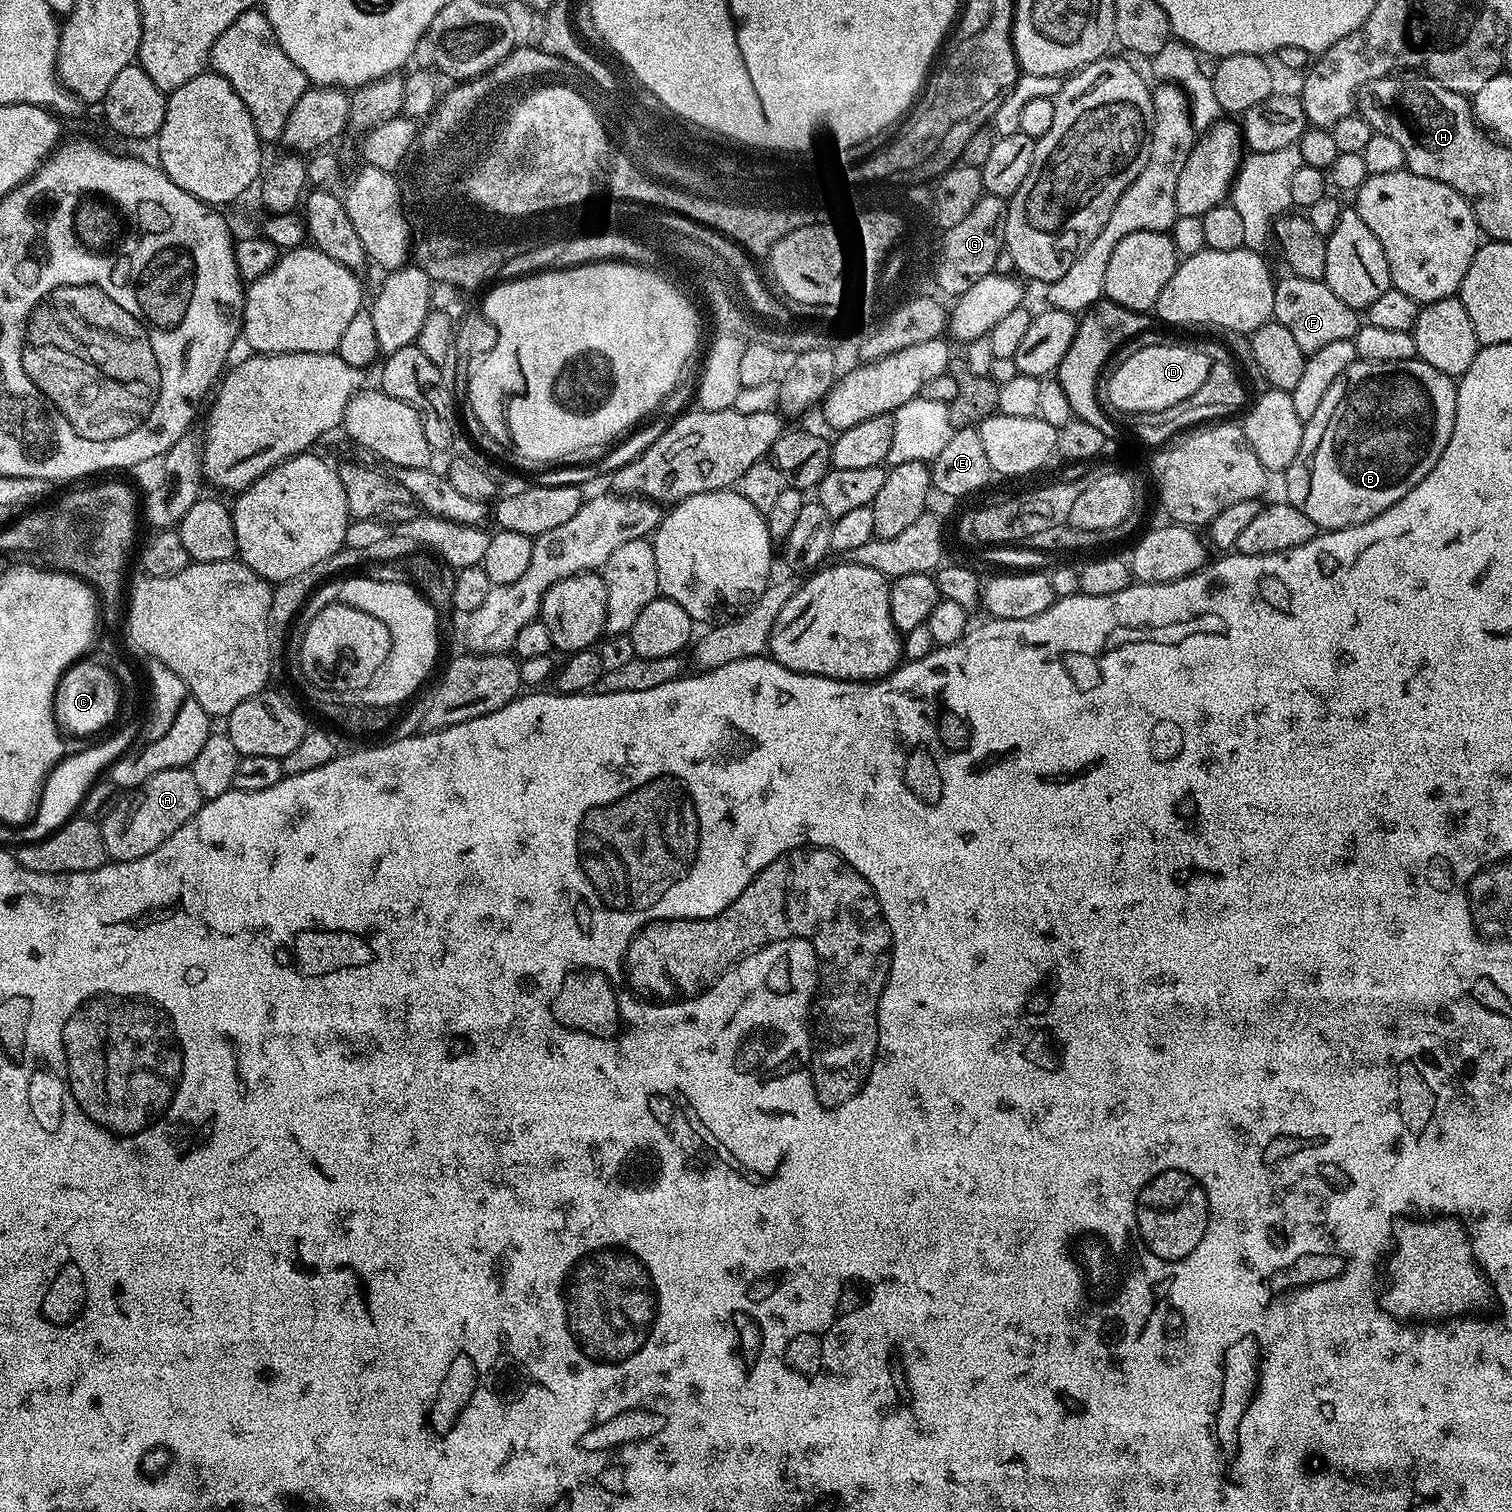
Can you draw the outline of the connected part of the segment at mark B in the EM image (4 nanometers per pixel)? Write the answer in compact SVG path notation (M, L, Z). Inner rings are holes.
M1357 358L1345 372L1338 374L1334 386L1330 386L1330 390L1326 390L1326 395L1322 398L1318 410L1314 410L1314 414L1304 425L1302 446L1298 450L1294 462L1290 462L1290 466L1282 476L1284 488L1288 491L1287 503L1302 510L1302 514L1311 518L1317 529L1320 530L1349 528L1351 524L1361 524L1378 518L1378 514L1382 514L1382 510L1390 510L1390 506L1394 506L1394 502L1406 498L1406 494L1410 494L1410 490L1414 490L1414 486L1418 486L1418 482L1422 482L1422 478L1426 478L1426 474L1430 474L1430 470L1434 470L1434 466L1438 466L1438 458L1442 458L1442 450L1446 450L1446 446L1450 442L1450 434L1454 430L1456 385L1457 381L1453 377L1442 374L1442 370L1434 370L1434 366L1430 366L1425 360L1419 358L1402 362L1370 362Z

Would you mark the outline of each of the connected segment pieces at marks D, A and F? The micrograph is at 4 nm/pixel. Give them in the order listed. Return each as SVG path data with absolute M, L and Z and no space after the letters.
M1173 342L1148 346L1121 364L1115 365L1111 369L1112 373L1111 371L1107 373L1109 405L1123 412L1171 413L1187 405L1194 390L1198 390L1198 386L1206 382L1206 374L1210 374L1212 362L1213 357L1207 356L1200 348L1187 348L1184 344L1173 344Z
M191 767L162 770L137 788L125 791L120 797L118 806L100 824L104 845L113 861L142 858L150 850L158 850L174 830L182 830L186 822L194 818L199 810L202 797L198 785L194 783Z
M1291 274L1285 277L1285 280L1282 278L1276 280L1272 315L1275 323L1286 326L1286 330L1290 330L1290 335L1298 341L1298 350L1311 354L1322 350L1322 346L1330 346L1330 342L1342 342L1355 337L1362 323L1361 317L1356 317L1359 316L1357 309L1346 306L1346 302L1342 302L1342 298L1338 298L1338 294L1334 294L1334 290L1330 290L1328 284L1325 284L1323 280L1311 280Z

